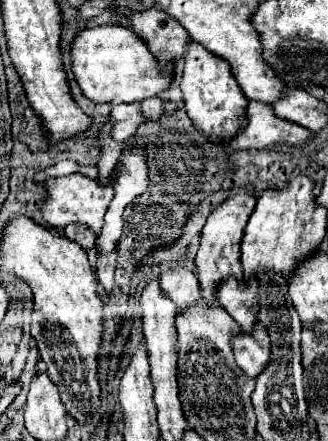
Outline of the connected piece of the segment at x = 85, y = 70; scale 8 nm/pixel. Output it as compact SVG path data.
M108 23L82 29L70 47L72 71L84 97L94 103L134 103L154 97L170 87L172 73L160 71L146 43L124 25Z

